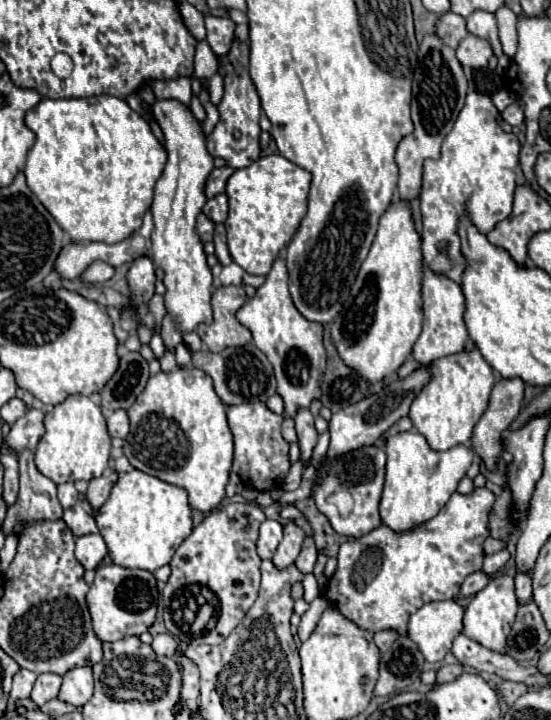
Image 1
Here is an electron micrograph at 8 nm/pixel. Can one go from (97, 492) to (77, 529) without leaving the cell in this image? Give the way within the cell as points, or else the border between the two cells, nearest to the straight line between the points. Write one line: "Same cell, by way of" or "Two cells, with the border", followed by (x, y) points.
Two cells, with the border (88, 483), (86, 499), (87, 502), (90, 504), (91, 510), (93, 511), (93, 516), (95, 516)

